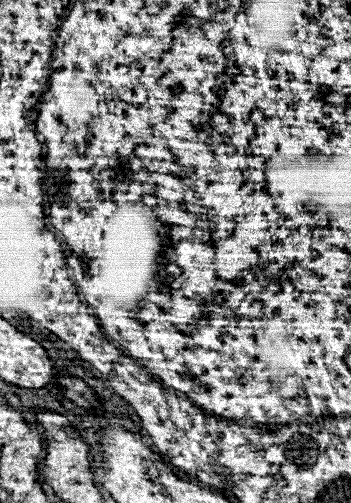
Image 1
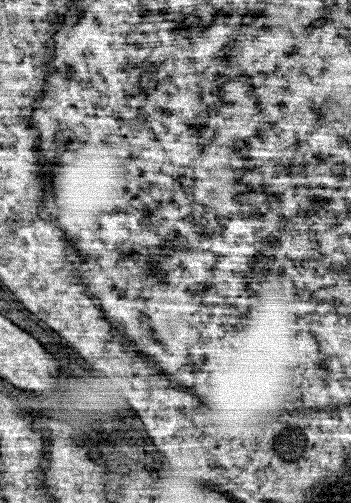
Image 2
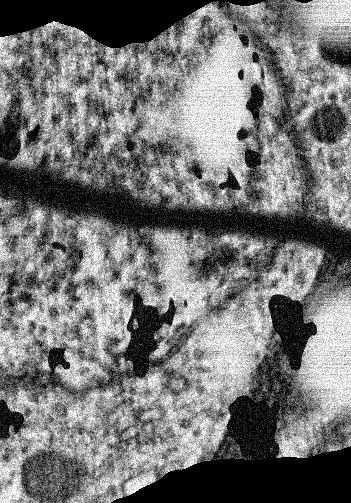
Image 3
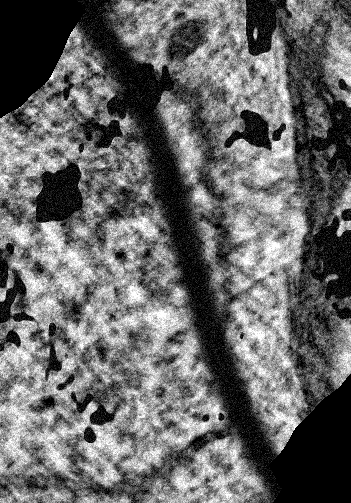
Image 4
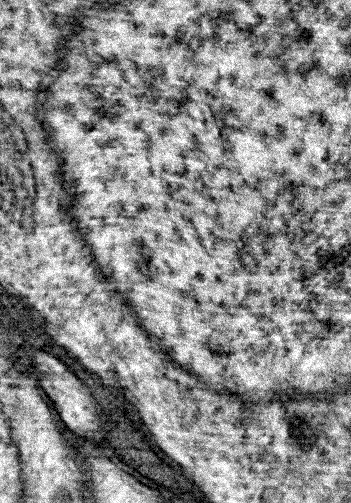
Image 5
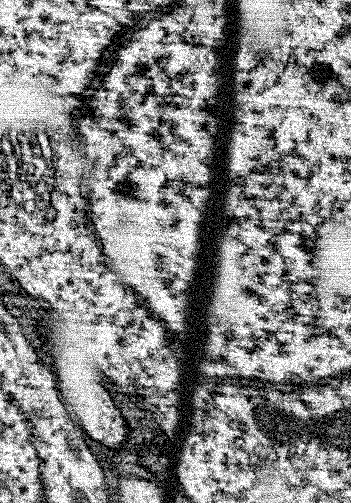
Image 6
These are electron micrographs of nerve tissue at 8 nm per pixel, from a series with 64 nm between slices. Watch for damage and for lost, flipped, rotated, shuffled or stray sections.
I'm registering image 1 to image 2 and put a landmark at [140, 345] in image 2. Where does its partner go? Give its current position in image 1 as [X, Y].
[135, 351]

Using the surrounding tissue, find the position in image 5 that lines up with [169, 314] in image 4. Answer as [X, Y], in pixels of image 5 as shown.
[165, 158]

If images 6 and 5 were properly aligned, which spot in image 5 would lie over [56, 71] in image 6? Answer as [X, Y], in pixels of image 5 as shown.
[25, 64]

